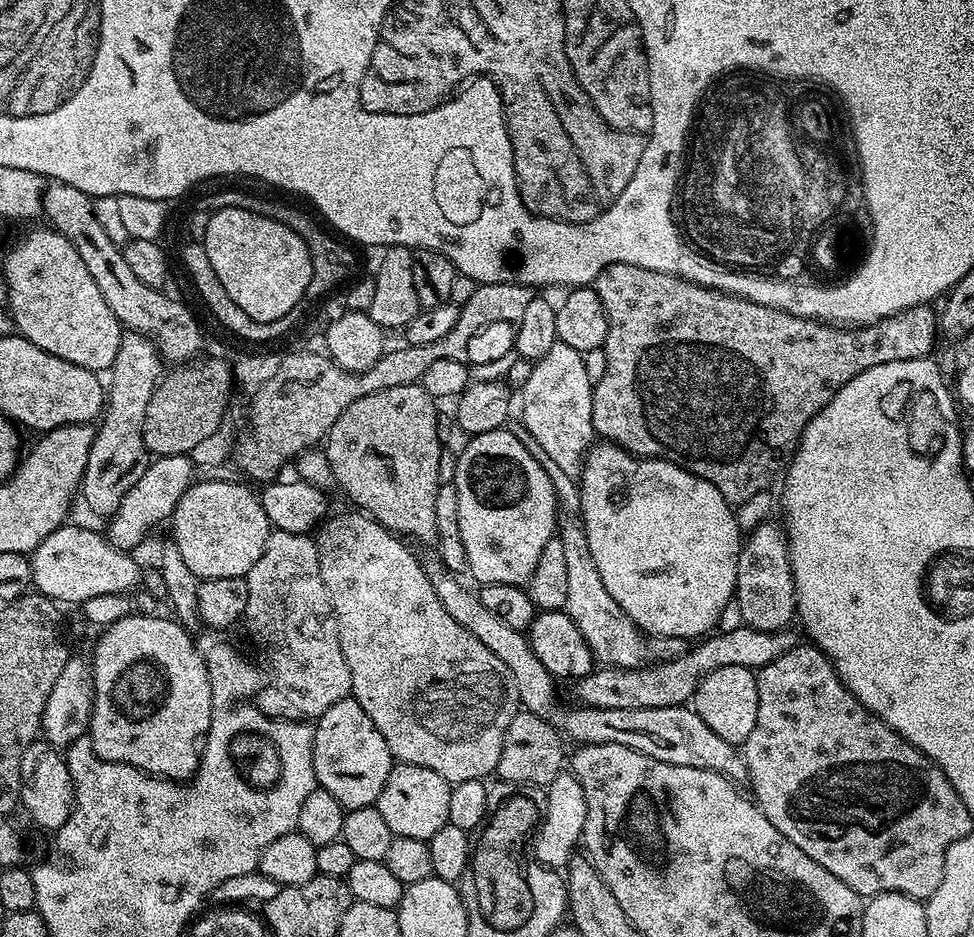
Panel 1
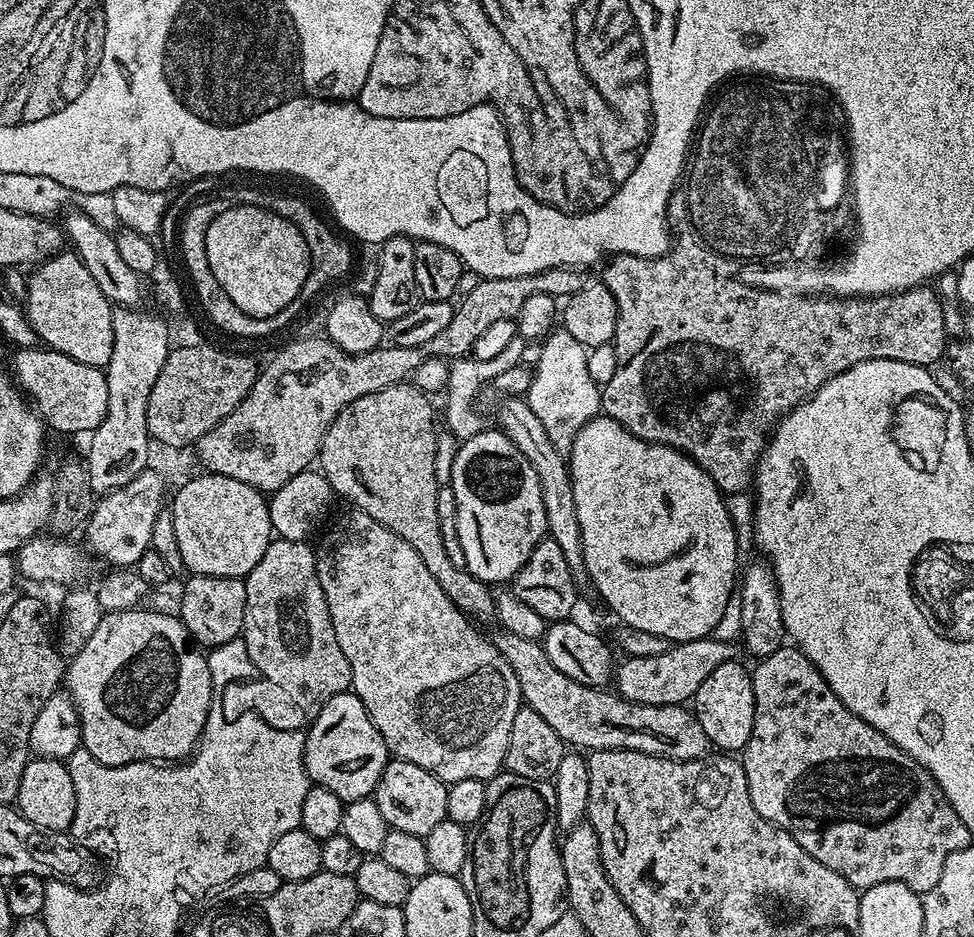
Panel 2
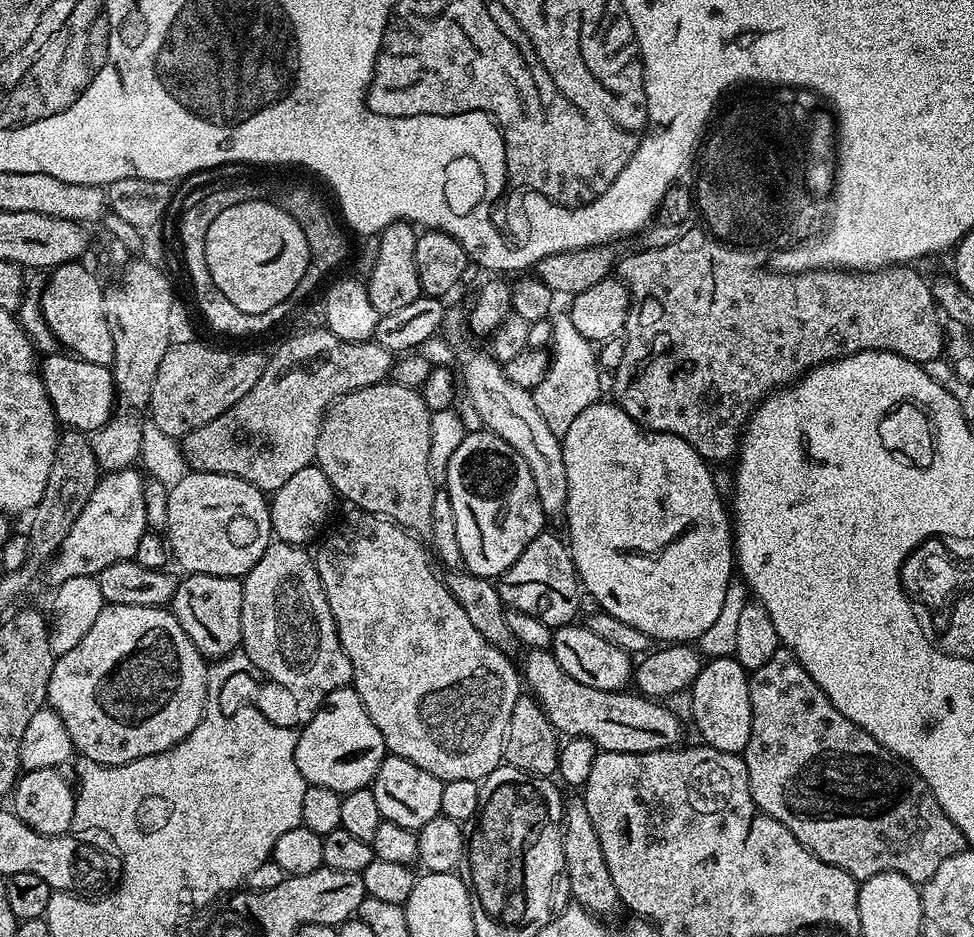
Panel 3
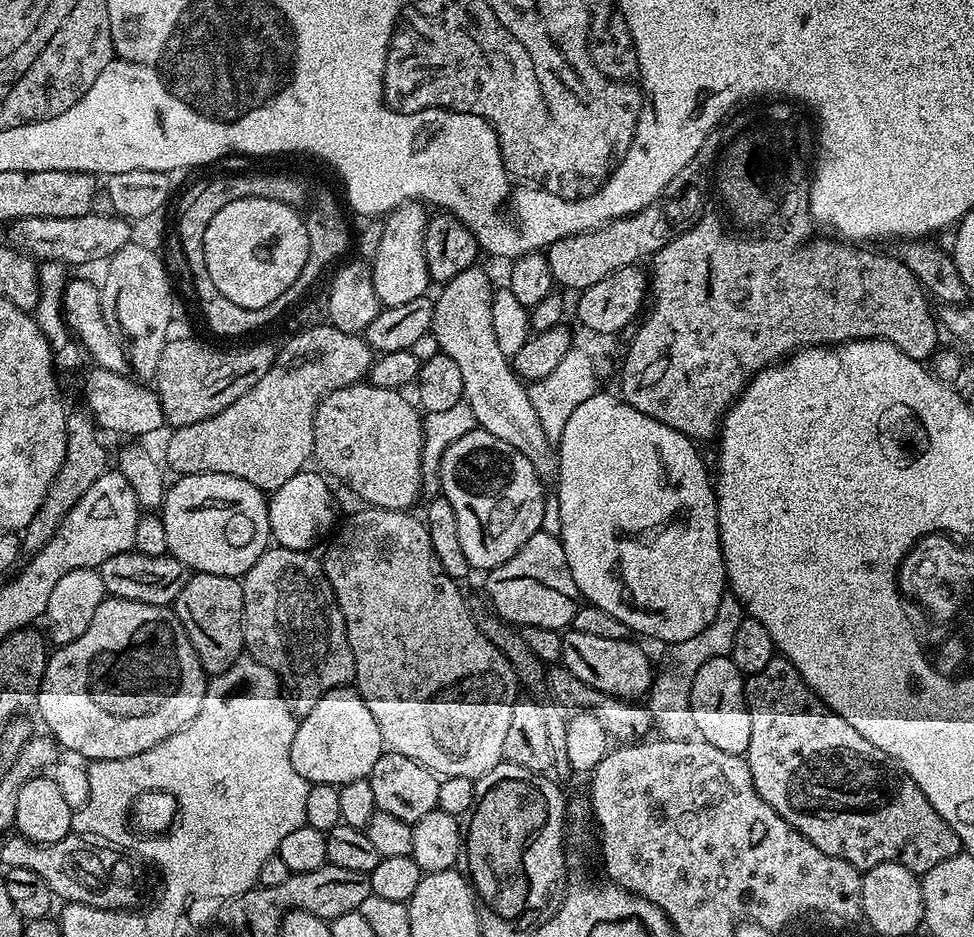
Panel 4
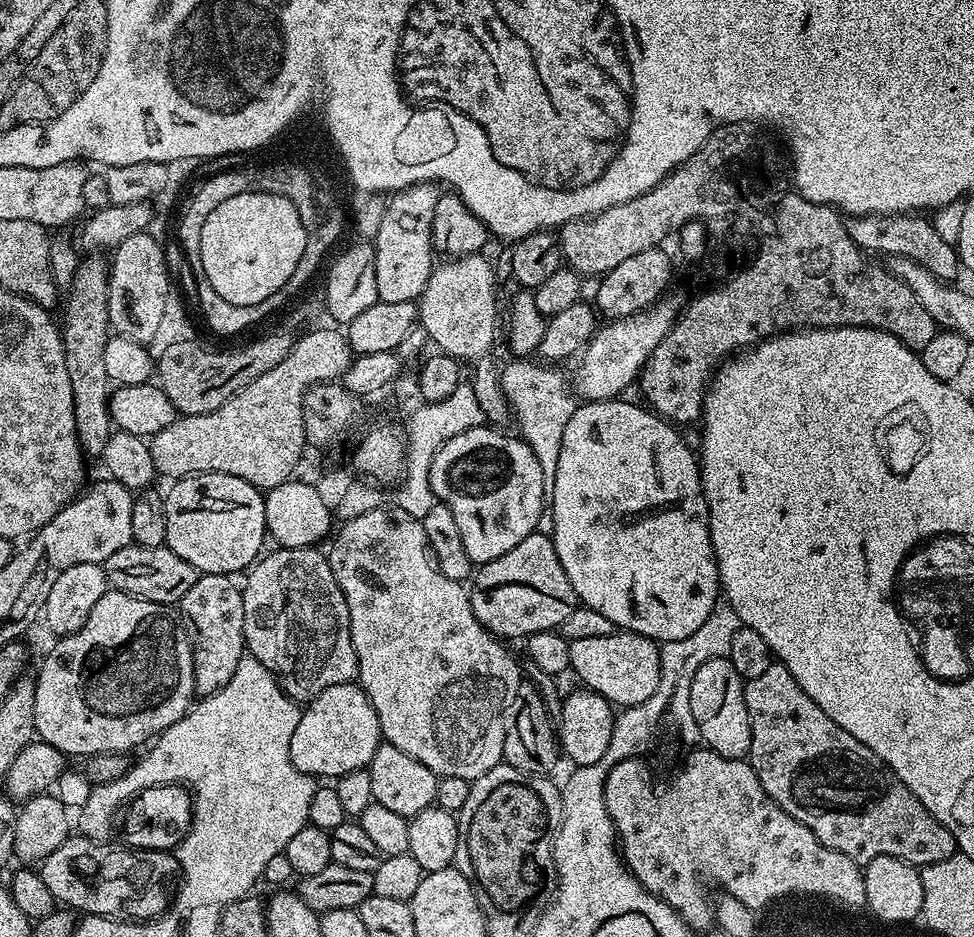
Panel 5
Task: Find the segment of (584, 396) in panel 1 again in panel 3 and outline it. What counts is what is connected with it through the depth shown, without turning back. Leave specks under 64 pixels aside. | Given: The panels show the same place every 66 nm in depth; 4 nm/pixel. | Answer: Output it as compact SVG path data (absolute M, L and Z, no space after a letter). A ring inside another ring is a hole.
M566 310L553 311L552 342L550 345L550 367L541 384L533 390L535 405L542 412L546 424L558 437L563 437L570 428L571 422L577 414L599 401L600 372L597 368L598 360L591 341L583 338L574 327L573 319Z

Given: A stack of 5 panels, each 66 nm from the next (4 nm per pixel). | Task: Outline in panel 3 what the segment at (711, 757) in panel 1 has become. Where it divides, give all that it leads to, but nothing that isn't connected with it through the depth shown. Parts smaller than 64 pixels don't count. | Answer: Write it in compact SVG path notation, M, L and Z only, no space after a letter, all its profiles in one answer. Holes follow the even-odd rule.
M529 648L523 656L523 683L540 703L540 709L548 715L557 733L590 740L602 752L657 752L675 748L683 741L680 739L685 725L667 703L632 690L607 692L594 690L594 686L582 686L582 682L570 678L570 674L558 666L558 658L547 648Z

